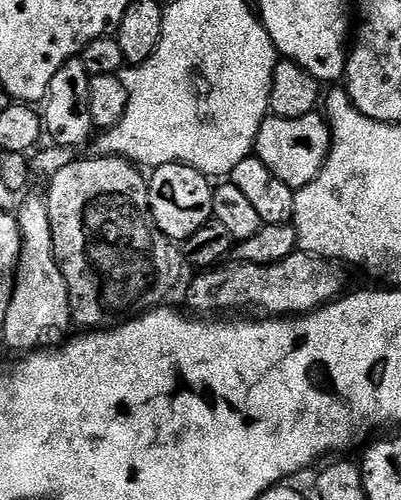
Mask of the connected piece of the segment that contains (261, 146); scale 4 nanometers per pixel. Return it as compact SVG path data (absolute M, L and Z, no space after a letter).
M321 112L298 118L269 116L256 130L255 138L257 138L255 157L263 160L263 164L267 164L267 168L271 168L271 172L275 172L275 176L279 176L283 184L287 184L296 192L302 190L304 186L309 186L311 180L315 180L325 167L329 145L333 142L333 131L330 130L328 121Z

